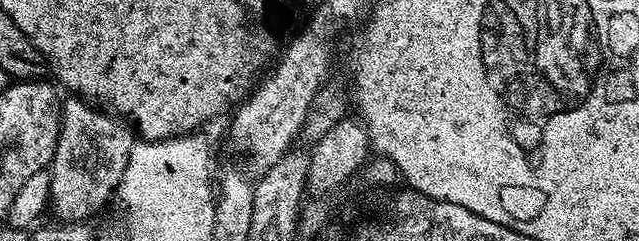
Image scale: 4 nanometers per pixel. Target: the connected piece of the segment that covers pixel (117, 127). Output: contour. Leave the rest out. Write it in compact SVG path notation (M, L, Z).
M69 97L61 108L61 132L49 176L51 211L62 223L88 220L105 202L114 198L135 142L126 120L80 97Z

